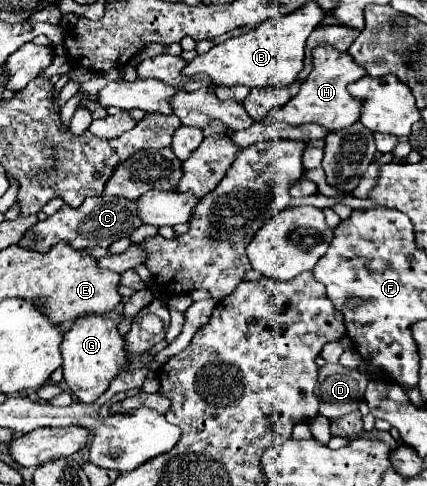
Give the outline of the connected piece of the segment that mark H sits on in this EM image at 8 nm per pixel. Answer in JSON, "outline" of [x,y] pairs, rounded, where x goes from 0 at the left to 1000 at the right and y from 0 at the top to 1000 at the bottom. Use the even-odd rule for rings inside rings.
{"outline":[[[738,97],[733,101],[733,146],[705,171],[700,191],[677,212],[667,212],[658,224],[639,224],[611,249],[621,249],[625,257],[635,257],[639,249],[667,249],[691,261],[714,257],[714,253],[742,253],[761,261],[770,274],[813,265],[841,245],[841,212],[813,191],[813,175],[827,167],[841,167],[850,154],[855,146],[841,134],[831,134],[817,109],[794,109],[780,97]]]}

